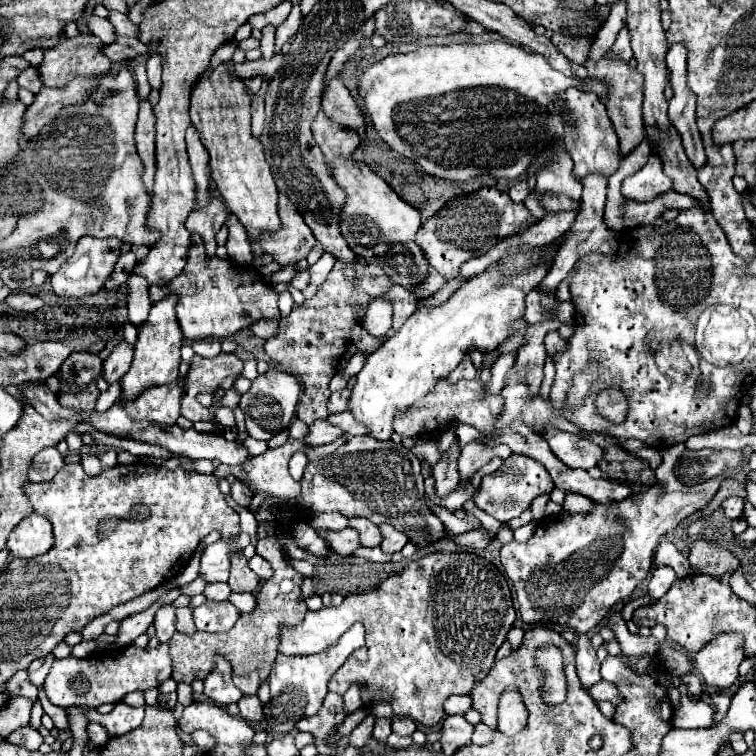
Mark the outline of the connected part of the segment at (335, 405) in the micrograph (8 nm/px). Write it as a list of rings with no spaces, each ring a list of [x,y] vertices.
[[[349,387],[341,391],[333,391],[329,397],[329,413],[339,413],[345,411],[345,399],[349,397]]]

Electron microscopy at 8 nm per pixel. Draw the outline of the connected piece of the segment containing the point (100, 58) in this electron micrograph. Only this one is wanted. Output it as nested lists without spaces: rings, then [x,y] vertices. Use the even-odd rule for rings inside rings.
[[[75,35],[63,39],[57,47],[45,49],[43,61],[37,65],[45,87],[65,87],[73,77],[95,77],[107,73],[113,63],[101,53],[103,43],[95,35]]]

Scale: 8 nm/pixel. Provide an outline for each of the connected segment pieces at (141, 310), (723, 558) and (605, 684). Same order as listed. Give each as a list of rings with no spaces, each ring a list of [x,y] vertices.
[[[131,276],[131,280],[127,280],[129,296],[126,307],[128,318],[137,329],[141,329],[141,323],[146,320],[152,305],[149,299],[149,287],[150,284],[143,278],[133,278]]]
[[[705,539],[695,541],[695,545],[689,551],[689,561],[695,571],[701,571],[713,577],[721,577],[729,571],[739,569],[739,561],[731,551],[727,551],[721,545],[709,543]]]
[[[601,679],[601,681],[595,683],[595,685],[591,685],[591,687],[587,689],[587,693],[589,693],[597,703],[599,703],[599,701],[609,701],[609,703],[613,703],[613,705],[621,703],[621,693],[619,693],[617,685],[615,685],[615,683],[609,683],[609,681],[605,681],[605,679]]]

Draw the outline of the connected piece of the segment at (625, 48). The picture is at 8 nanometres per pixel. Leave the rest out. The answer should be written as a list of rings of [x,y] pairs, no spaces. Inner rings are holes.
[[[623,27],[623,29],[619,31],[617,41],[615,41],[615,45],[611,47],[611,55],[623,57],[625,61],[629,61],[629,59],[633,57],[633,53],[631,53],[631,45],[629,45],[629,29],[627,29],[627,27]]]

